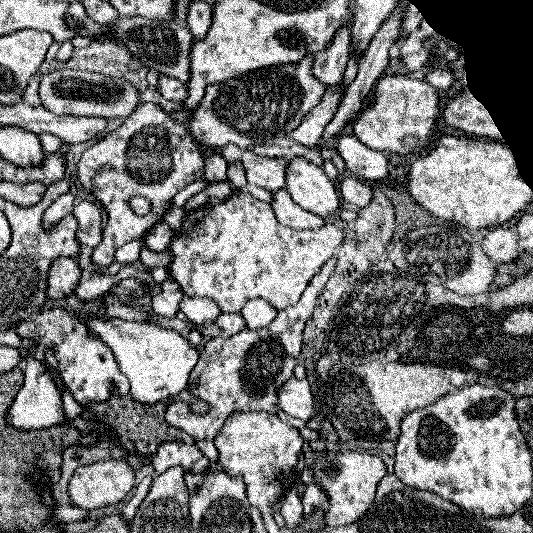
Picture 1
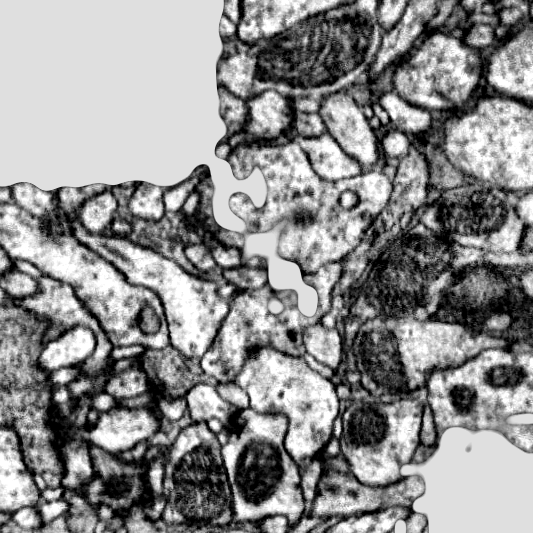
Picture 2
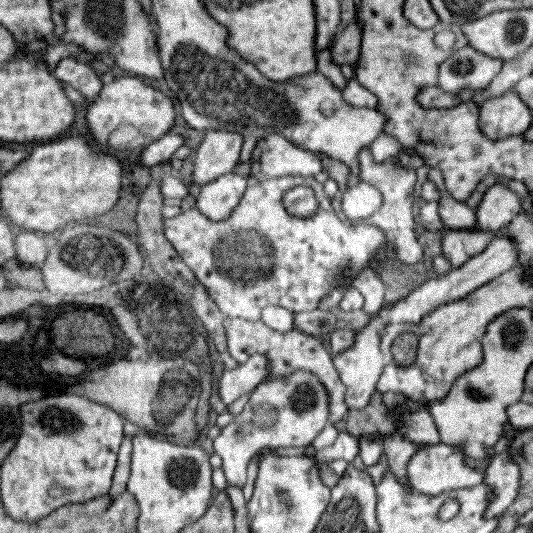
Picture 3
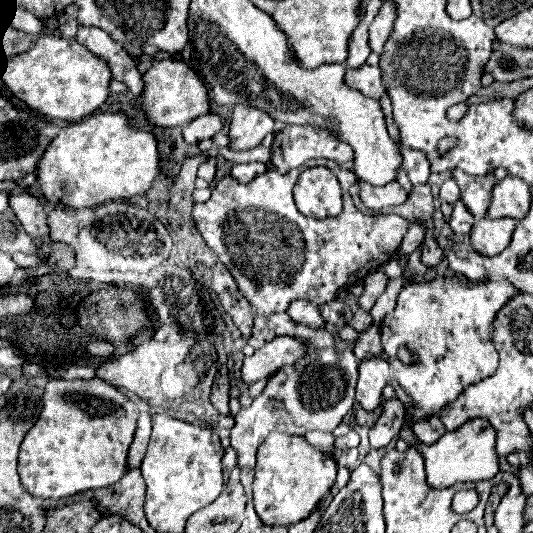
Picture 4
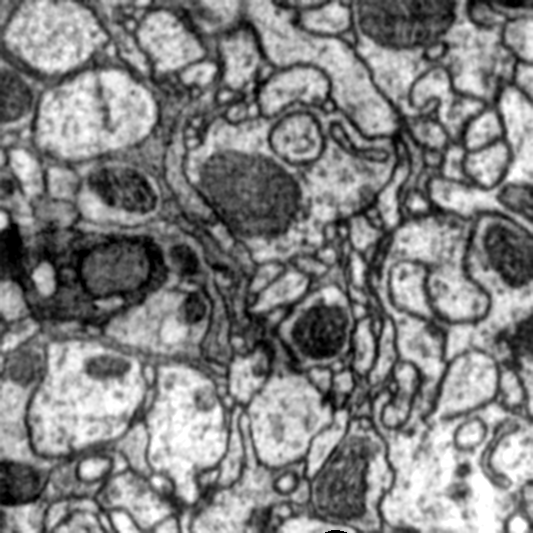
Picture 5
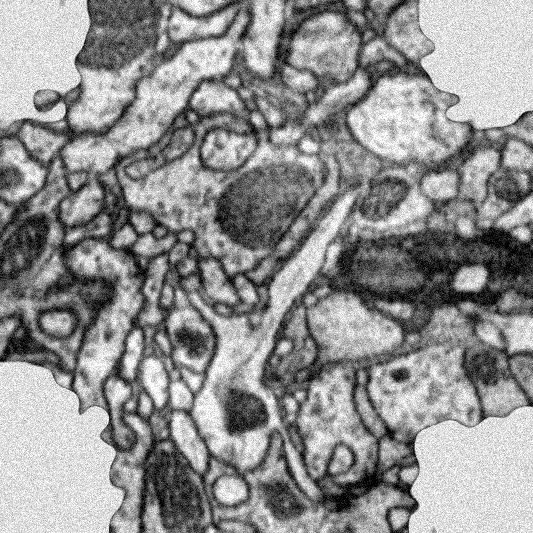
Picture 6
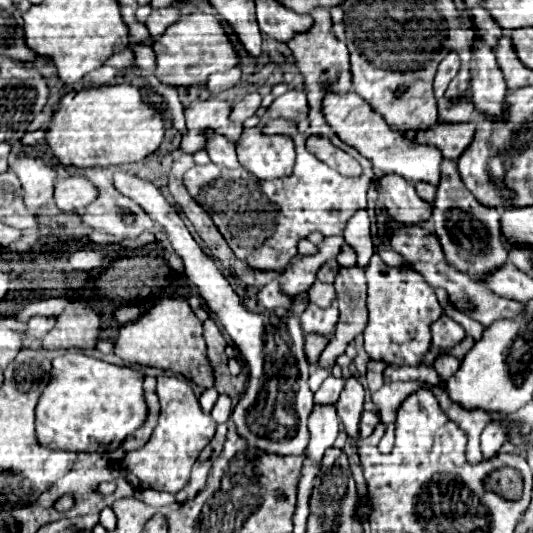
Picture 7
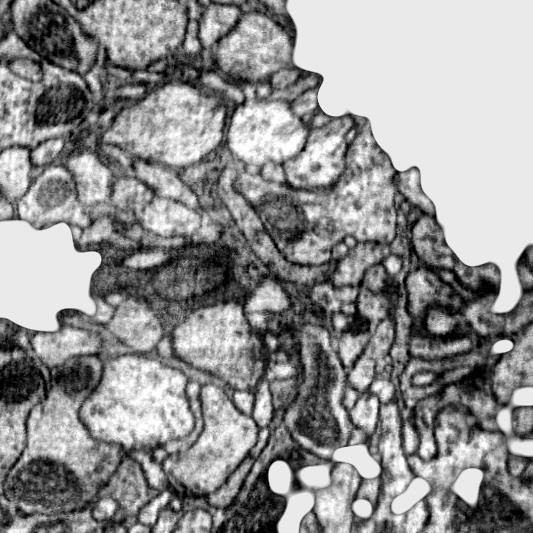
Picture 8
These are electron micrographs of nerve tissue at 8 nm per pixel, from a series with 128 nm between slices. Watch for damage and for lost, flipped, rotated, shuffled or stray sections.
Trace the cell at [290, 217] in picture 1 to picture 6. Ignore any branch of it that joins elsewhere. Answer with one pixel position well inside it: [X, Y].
[273, 118]

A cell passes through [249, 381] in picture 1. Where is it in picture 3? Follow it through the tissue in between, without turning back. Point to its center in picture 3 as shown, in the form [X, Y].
[288, 353]

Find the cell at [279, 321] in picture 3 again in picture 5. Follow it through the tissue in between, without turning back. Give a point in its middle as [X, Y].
[310, 265]

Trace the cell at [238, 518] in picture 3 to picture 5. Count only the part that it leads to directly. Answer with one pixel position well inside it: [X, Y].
[225, 519]

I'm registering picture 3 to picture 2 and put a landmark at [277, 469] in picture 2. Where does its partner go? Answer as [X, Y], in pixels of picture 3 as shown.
[273, 514]

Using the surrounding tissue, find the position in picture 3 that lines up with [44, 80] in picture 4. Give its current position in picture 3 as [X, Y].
[20, 101]

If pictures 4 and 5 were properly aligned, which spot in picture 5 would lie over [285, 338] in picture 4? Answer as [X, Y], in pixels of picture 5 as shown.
[274, 285]

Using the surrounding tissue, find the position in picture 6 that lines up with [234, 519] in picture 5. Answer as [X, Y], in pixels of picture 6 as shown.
[294, 529]

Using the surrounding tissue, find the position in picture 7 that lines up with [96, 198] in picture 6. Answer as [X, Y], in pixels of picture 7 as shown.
[403, 203]

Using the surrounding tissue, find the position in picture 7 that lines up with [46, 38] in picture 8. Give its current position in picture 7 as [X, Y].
[6, 36]

